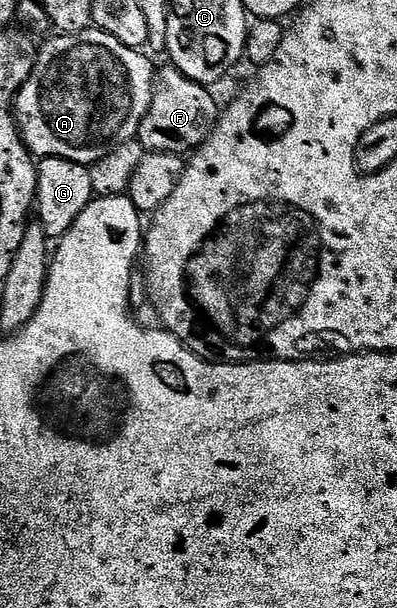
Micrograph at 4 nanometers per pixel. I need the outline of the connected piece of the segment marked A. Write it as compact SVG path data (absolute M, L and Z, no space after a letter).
M96 29L61 33L56 37L58 39L46 38L40 44L35 69L16 97L17 129L34 156L88 165L99 161L99 157L107 157L111 149L127 140L138 138L140 122L151 105L155 67L149 64L148 54L136 47L123 45L115 41L115 37Z

